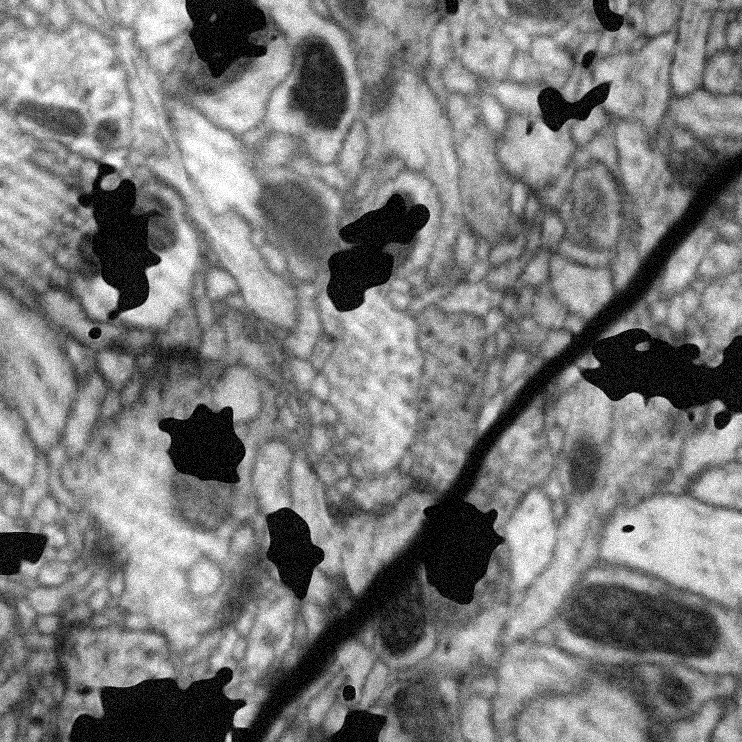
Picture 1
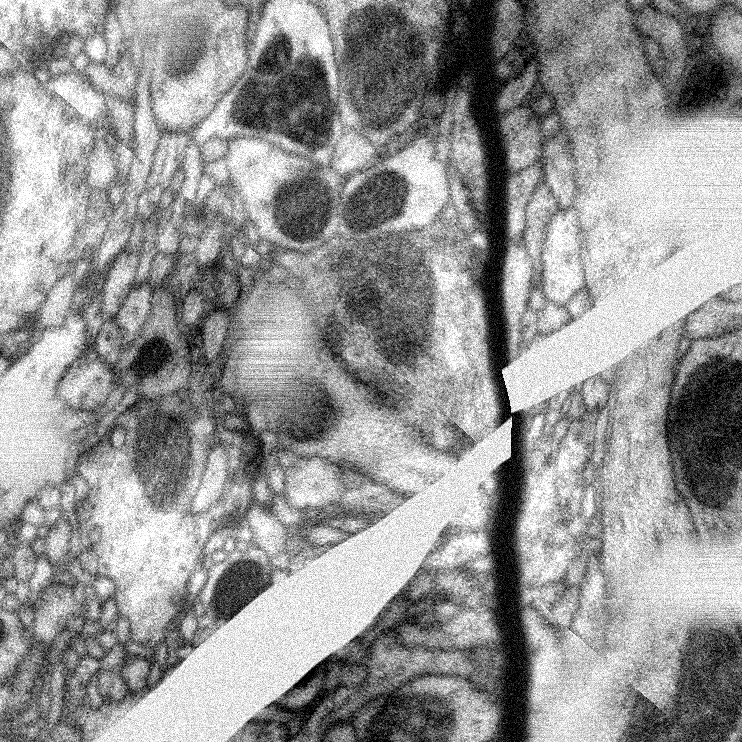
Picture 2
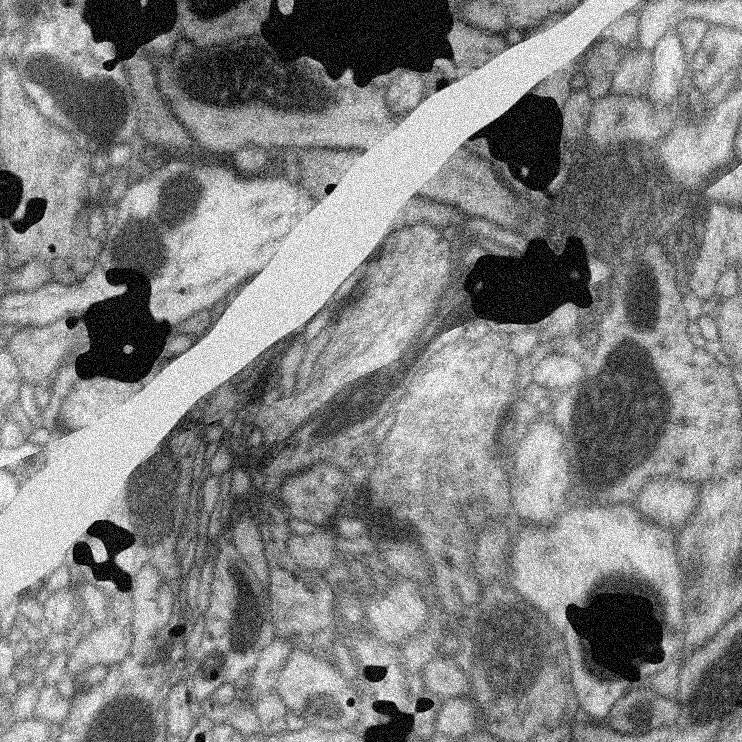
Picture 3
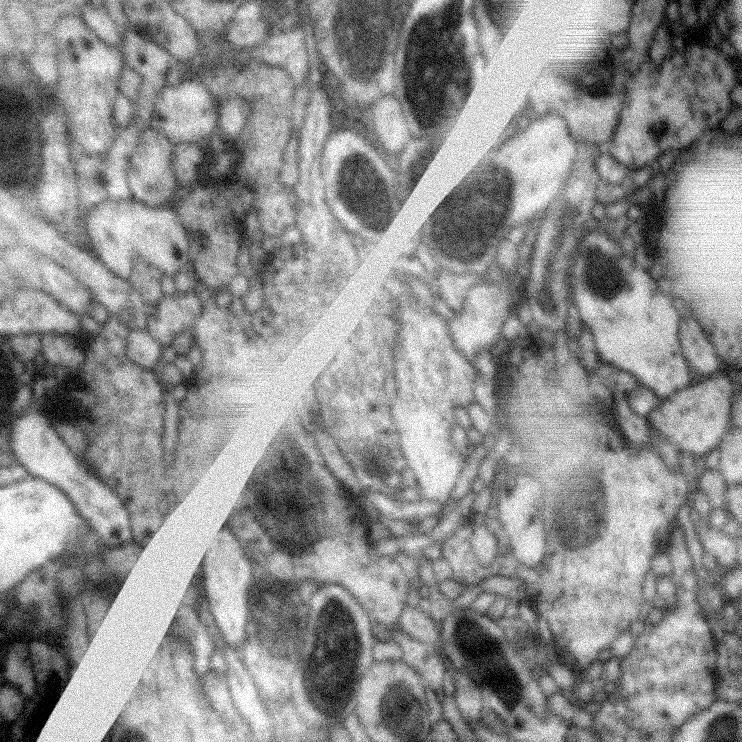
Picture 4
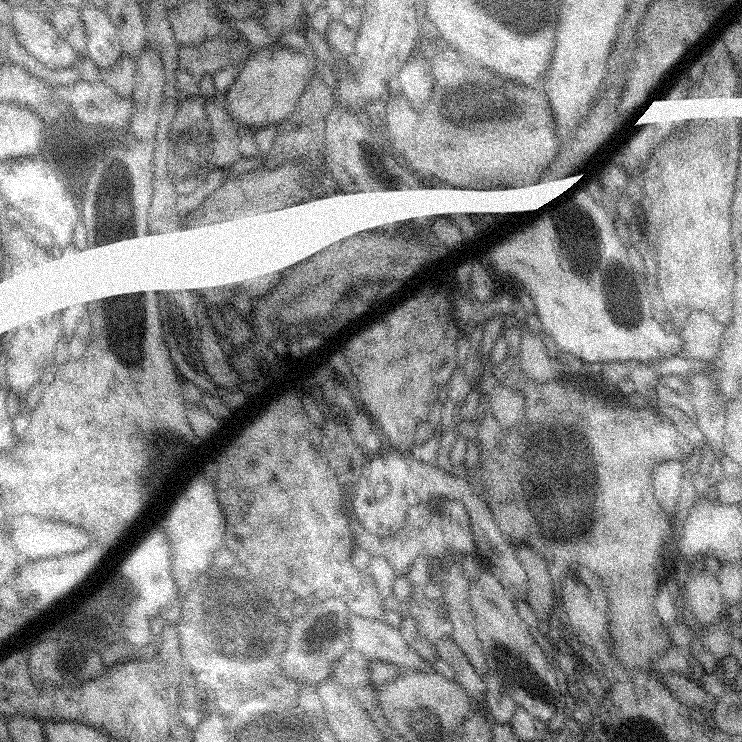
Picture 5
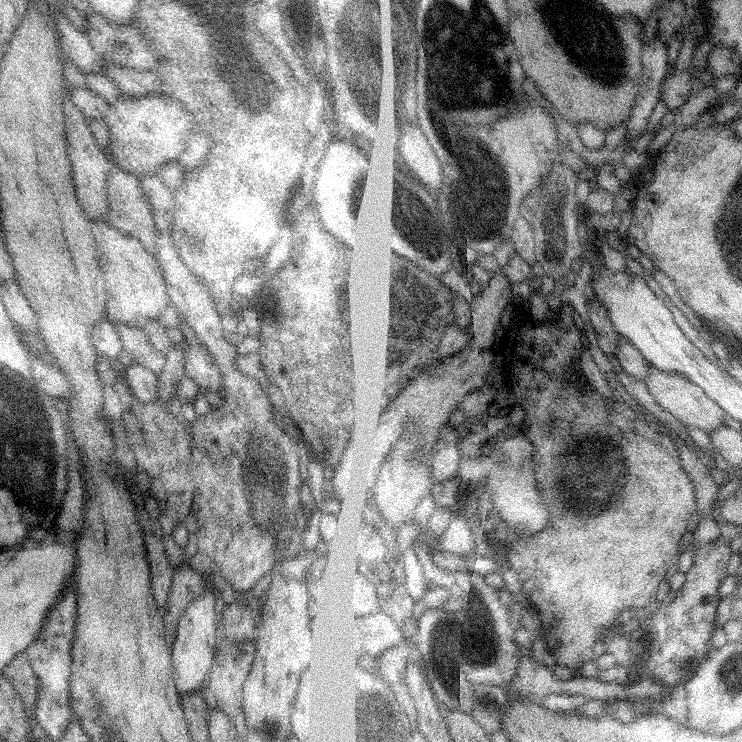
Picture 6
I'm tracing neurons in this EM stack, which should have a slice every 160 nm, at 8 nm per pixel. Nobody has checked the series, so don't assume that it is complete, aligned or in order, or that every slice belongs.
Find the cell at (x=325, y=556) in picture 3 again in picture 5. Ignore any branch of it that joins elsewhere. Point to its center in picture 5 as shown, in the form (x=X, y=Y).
(x=426, y=531)

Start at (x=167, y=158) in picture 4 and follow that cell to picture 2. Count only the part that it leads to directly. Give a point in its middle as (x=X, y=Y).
(x=541, y=204)

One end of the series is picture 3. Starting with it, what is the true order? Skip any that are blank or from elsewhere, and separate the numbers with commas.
3, 5, 1, 4, 6, 2

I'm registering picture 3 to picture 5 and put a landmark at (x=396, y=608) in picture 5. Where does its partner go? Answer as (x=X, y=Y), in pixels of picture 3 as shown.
(x=330, y=592)

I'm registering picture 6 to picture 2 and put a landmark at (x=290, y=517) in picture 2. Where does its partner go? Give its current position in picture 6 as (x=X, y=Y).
(x=408, y=563)

